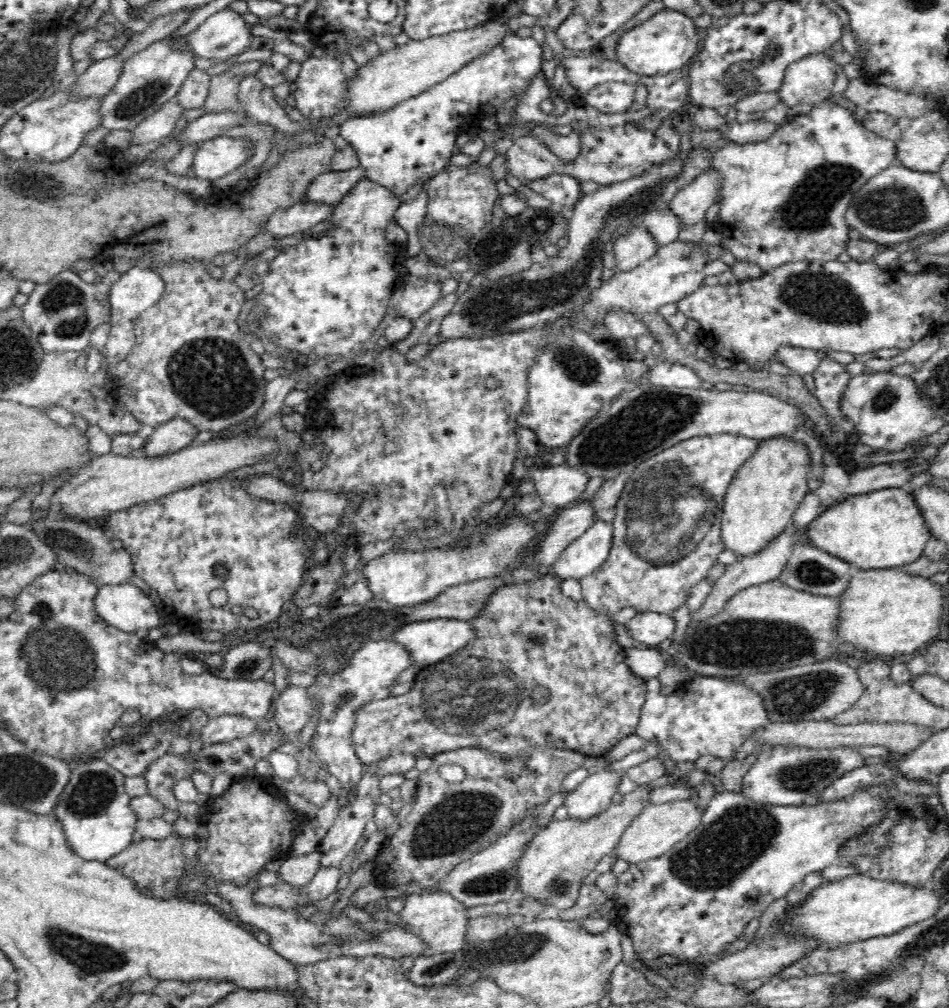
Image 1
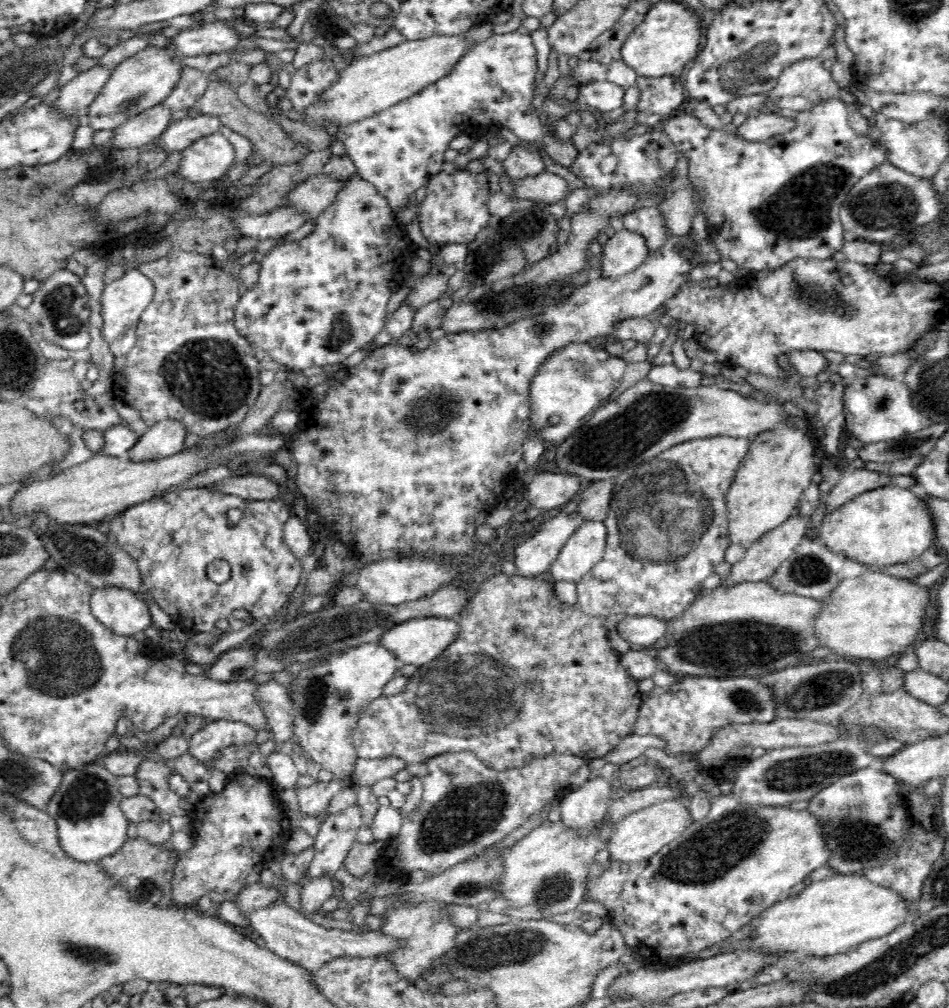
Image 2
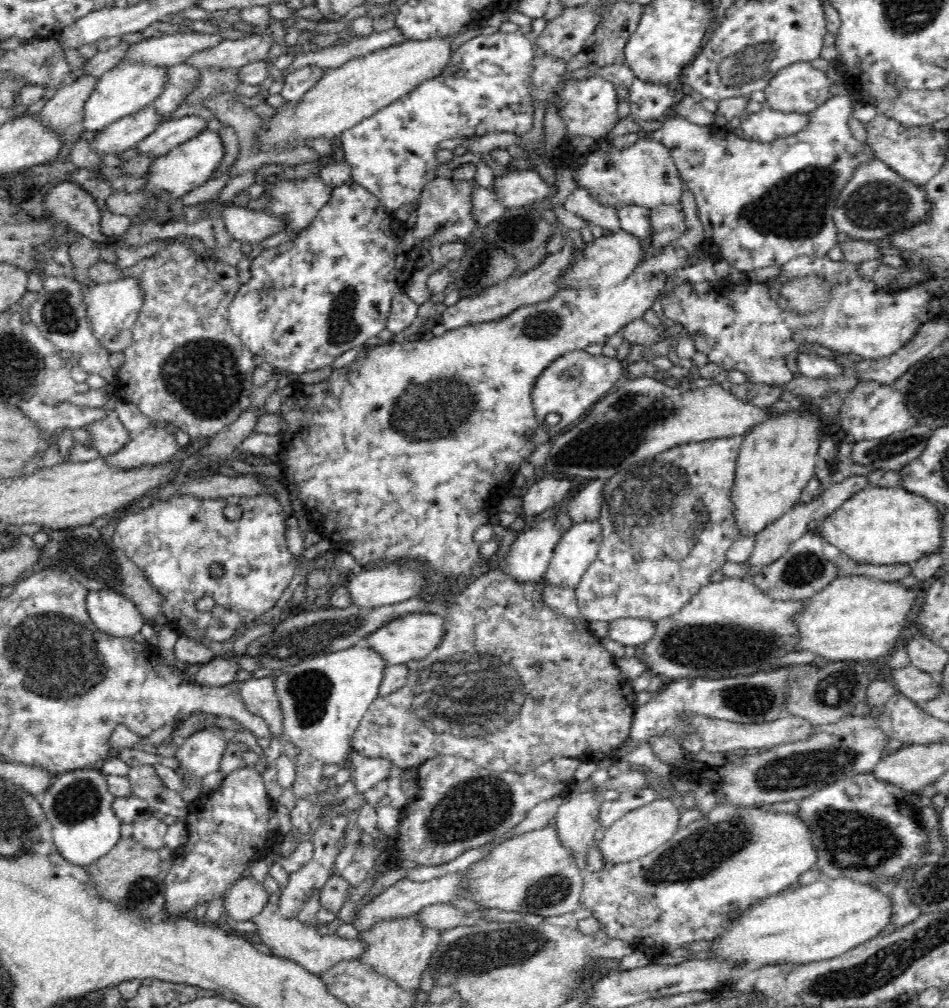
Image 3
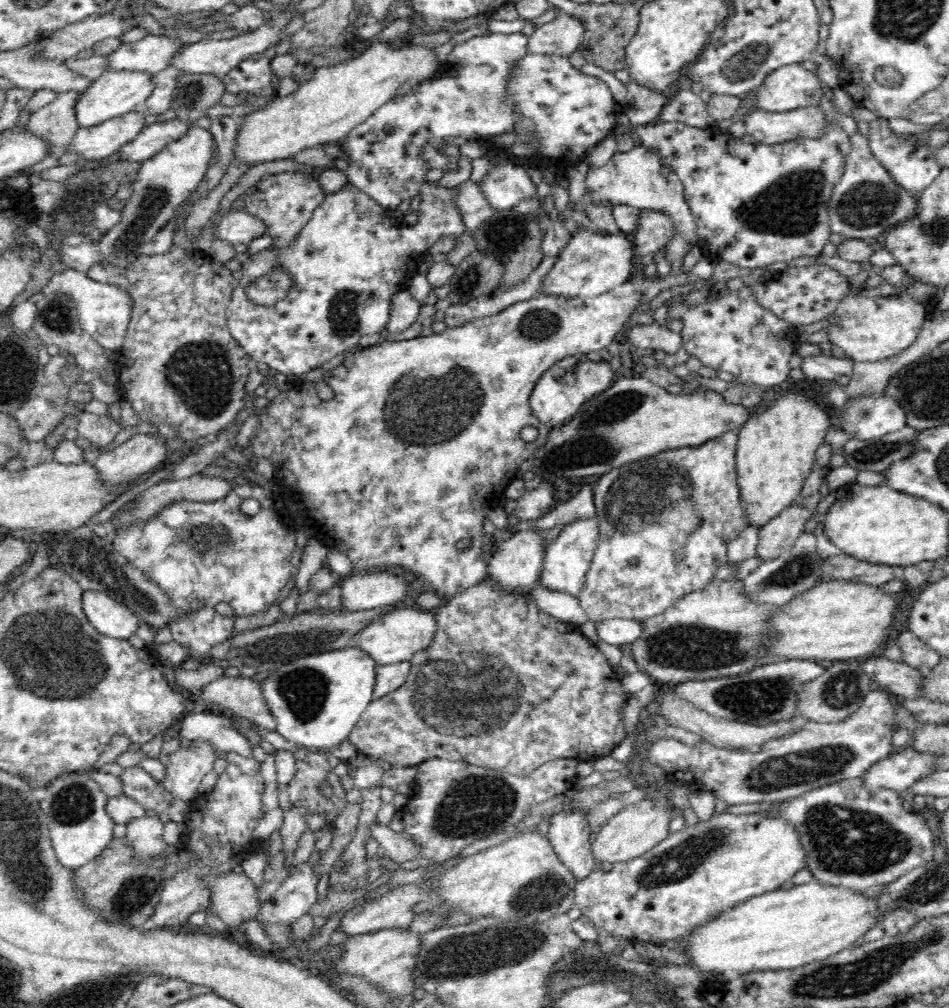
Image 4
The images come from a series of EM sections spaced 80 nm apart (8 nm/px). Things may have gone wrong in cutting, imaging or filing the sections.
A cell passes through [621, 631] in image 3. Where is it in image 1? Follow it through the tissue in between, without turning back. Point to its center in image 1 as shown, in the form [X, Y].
[652, 629]

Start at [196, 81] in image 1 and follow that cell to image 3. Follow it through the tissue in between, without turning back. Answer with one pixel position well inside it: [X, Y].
[182, 79]

